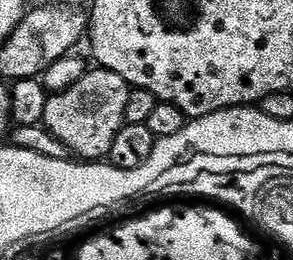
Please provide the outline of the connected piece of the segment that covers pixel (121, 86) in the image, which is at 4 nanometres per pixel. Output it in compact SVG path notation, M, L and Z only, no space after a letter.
M103 68L89 69L84 78L67 90L49 97L50 117L47 129L80 160L104 160L111 155L112 145L126 124L127 104L132 96L128 82Z

